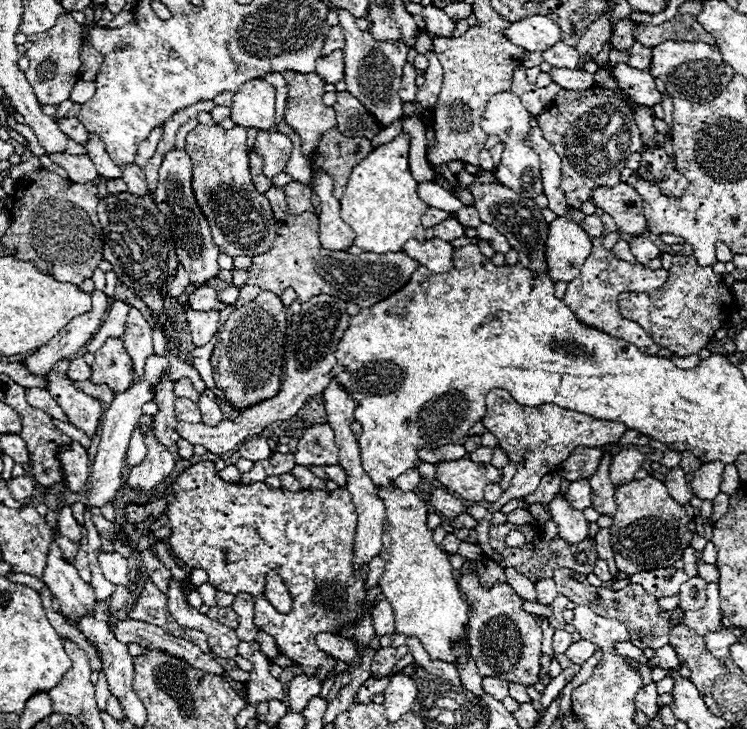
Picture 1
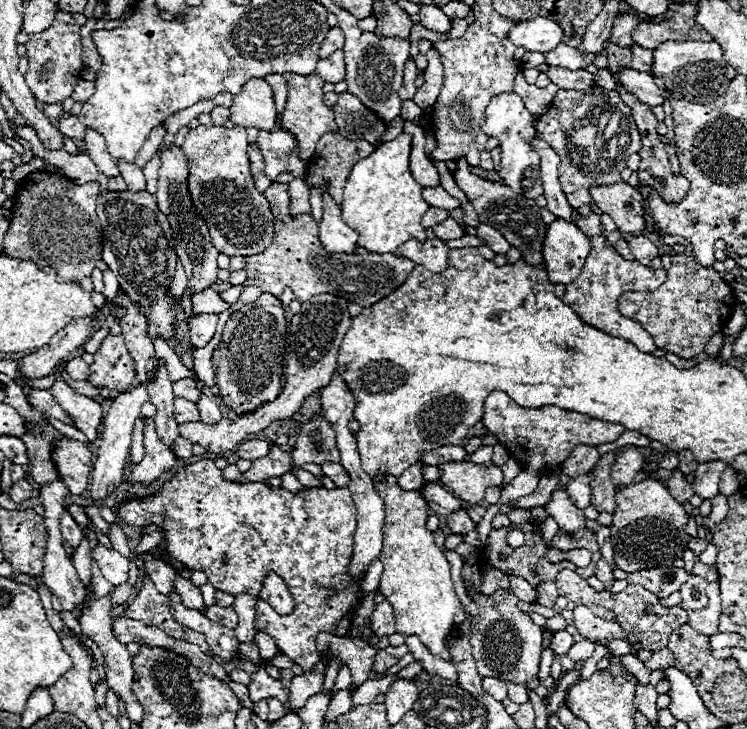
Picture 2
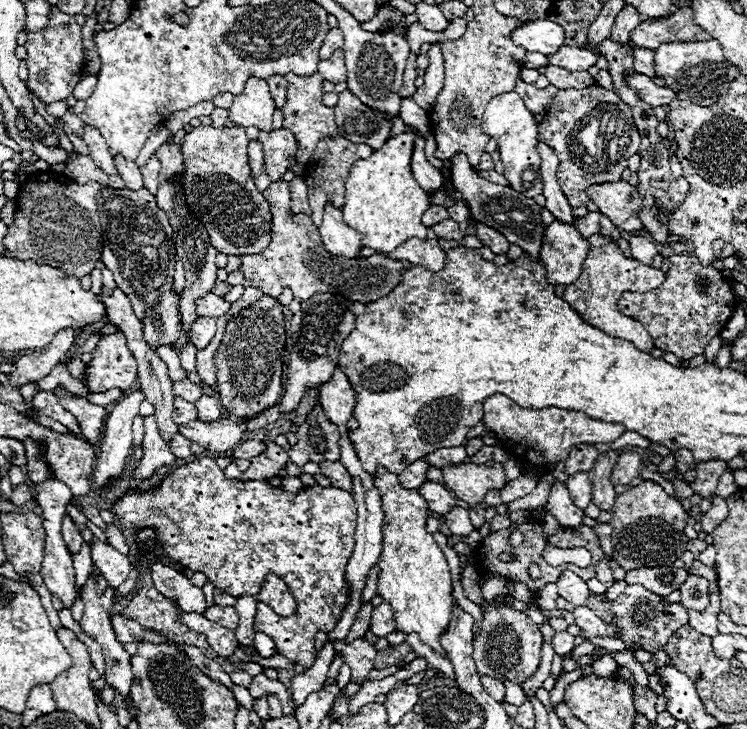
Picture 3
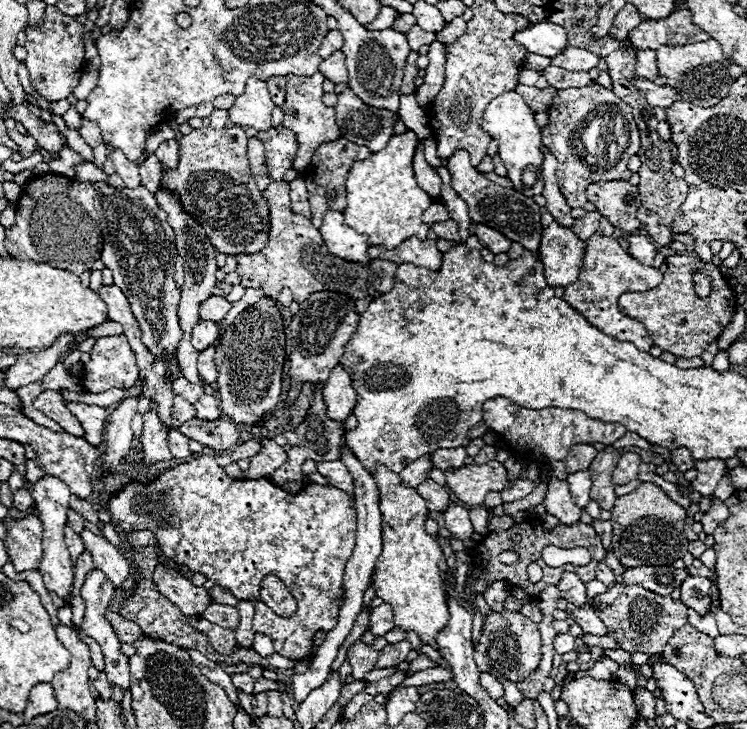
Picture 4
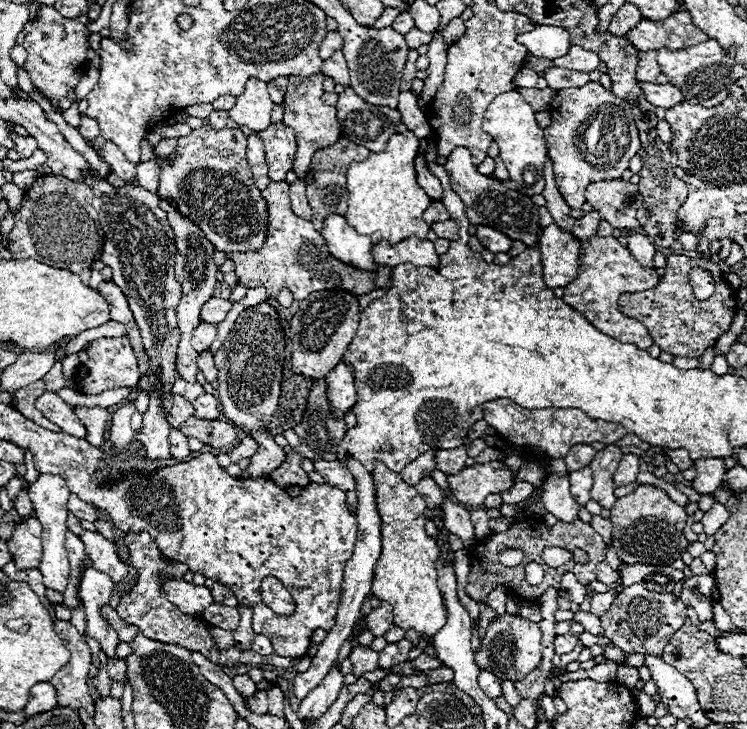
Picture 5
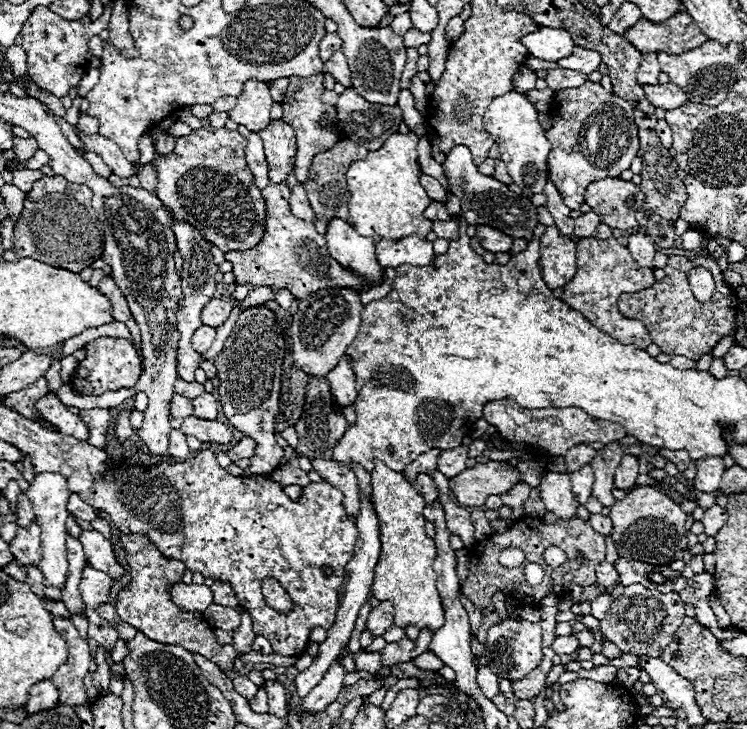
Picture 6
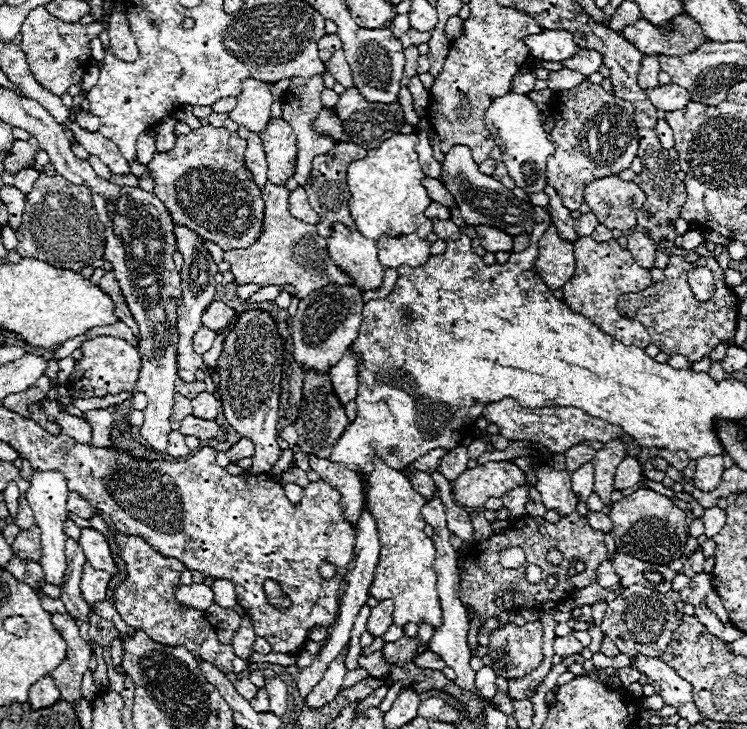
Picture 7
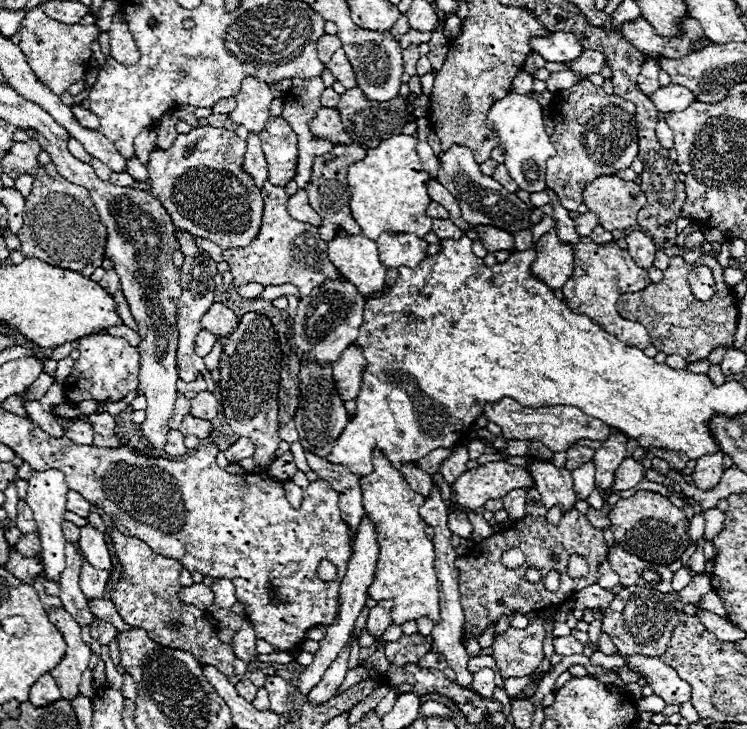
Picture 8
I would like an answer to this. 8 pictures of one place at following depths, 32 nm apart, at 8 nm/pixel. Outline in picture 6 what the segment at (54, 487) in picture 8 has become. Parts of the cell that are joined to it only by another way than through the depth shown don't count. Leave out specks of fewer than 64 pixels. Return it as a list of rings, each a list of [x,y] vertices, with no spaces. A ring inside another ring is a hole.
[[[36,474],[36,480],[30,482],[30,488],[26,490],[28,500],[32,502],[36,522],[42,528],[42,560],[40,560],[40,570],[44,574],[44,586],[52,586],[58,590],[64,590],[66,586],[66,576],[68,576],[68,558],[66,558],[66,518],[68,518],[68,496],[70,490],[66,488],[66,480],[60,474]]]

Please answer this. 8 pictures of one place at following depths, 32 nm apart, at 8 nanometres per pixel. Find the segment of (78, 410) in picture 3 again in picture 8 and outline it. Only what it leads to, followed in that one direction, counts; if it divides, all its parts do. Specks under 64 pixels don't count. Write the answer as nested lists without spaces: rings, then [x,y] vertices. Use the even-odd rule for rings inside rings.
[[[92,412],[88,414],[88,420],[94,428],[94,446],[98,448],[116,448],[122,444],[122,440],[114,434],[116,420],[108,412]]]

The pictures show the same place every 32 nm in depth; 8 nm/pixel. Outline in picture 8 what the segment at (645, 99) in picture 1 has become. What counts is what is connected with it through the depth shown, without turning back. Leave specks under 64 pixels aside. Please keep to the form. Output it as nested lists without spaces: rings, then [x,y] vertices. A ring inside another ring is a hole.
[[[670,84],[670,86],[662,86],[658,88],[654,94],[650,94],[652,104],[662,110],[662,112],[672,112],[672,110],[684,110],[688,108],[694,100],[694,94],[678,84]]]

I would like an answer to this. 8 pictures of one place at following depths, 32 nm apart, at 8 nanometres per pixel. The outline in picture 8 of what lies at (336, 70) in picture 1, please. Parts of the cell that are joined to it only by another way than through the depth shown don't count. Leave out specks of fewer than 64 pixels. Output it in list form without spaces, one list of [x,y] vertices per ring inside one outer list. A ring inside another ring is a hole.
[[[336,50],[336,54],[332,56],[332,60],[326,64],[326,68],[334,74],[334,78],[344,86],[344,88],[354,88],[356,86],[356,78],[352,74],[352,66],[344,54],[344,50]]]

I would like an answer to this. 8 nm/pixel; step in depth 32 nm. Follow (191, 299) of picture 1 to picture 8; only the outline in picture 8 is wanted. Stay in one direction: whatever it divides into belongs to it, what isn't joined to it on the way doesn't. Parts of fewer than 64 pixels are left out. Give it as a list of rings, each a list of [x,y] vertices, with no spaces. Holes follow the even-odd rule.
[[[214,302],[202,318],[202,328],[212,330],[214,334],[218,334],[218,338],[228,338],[232,330],[236,330],[236,326],[238,326],[236,314],[218,302]]]

